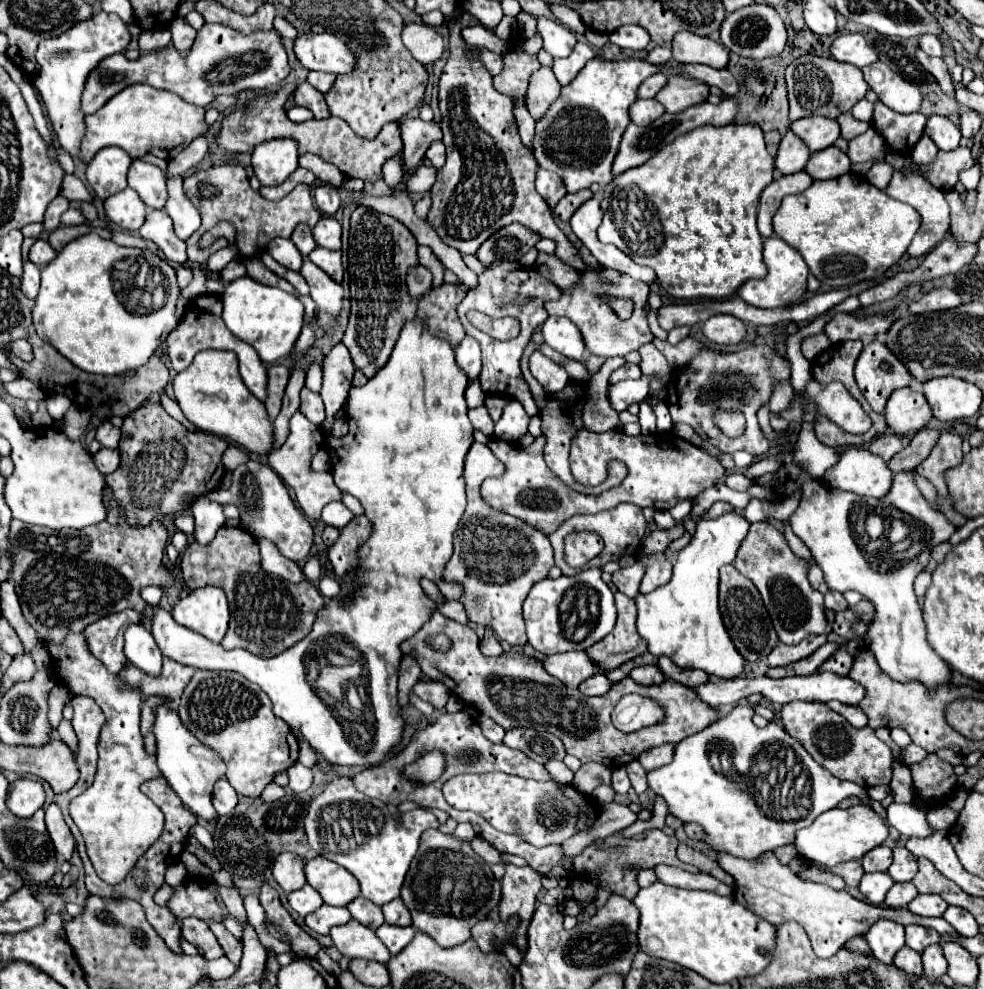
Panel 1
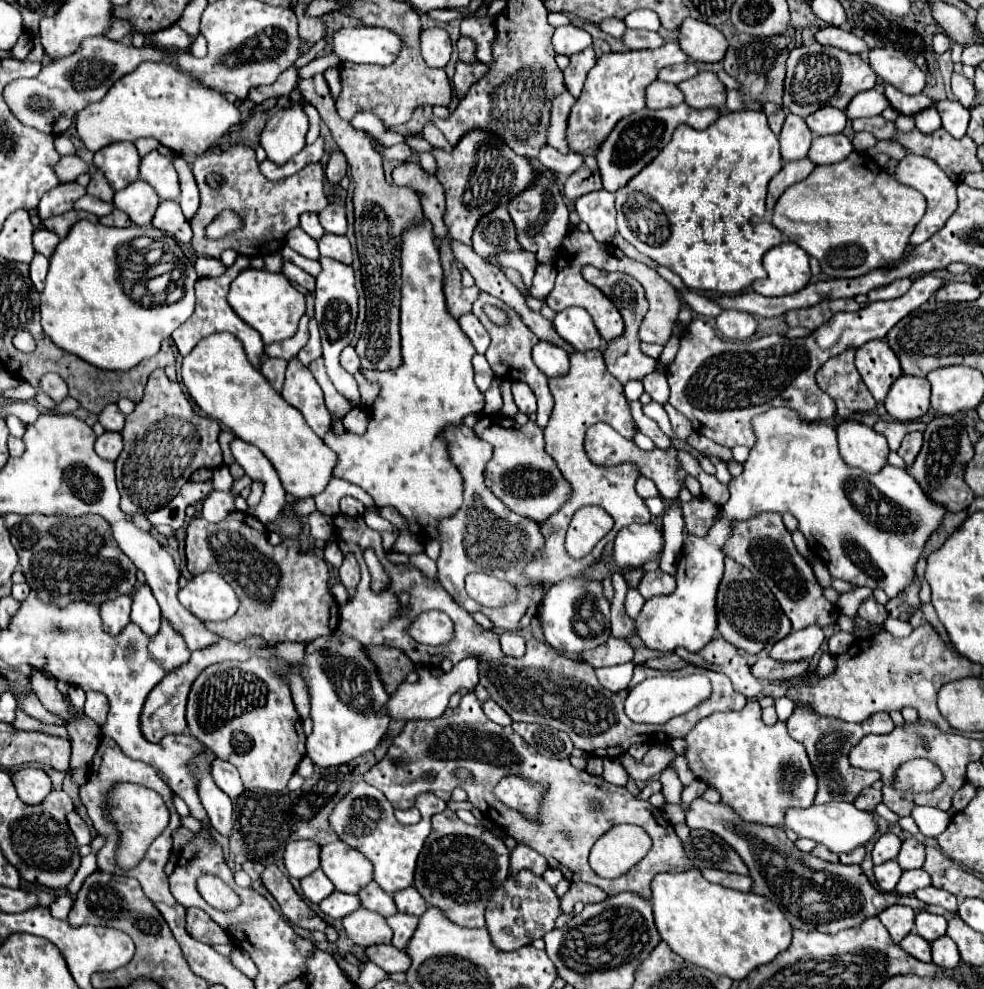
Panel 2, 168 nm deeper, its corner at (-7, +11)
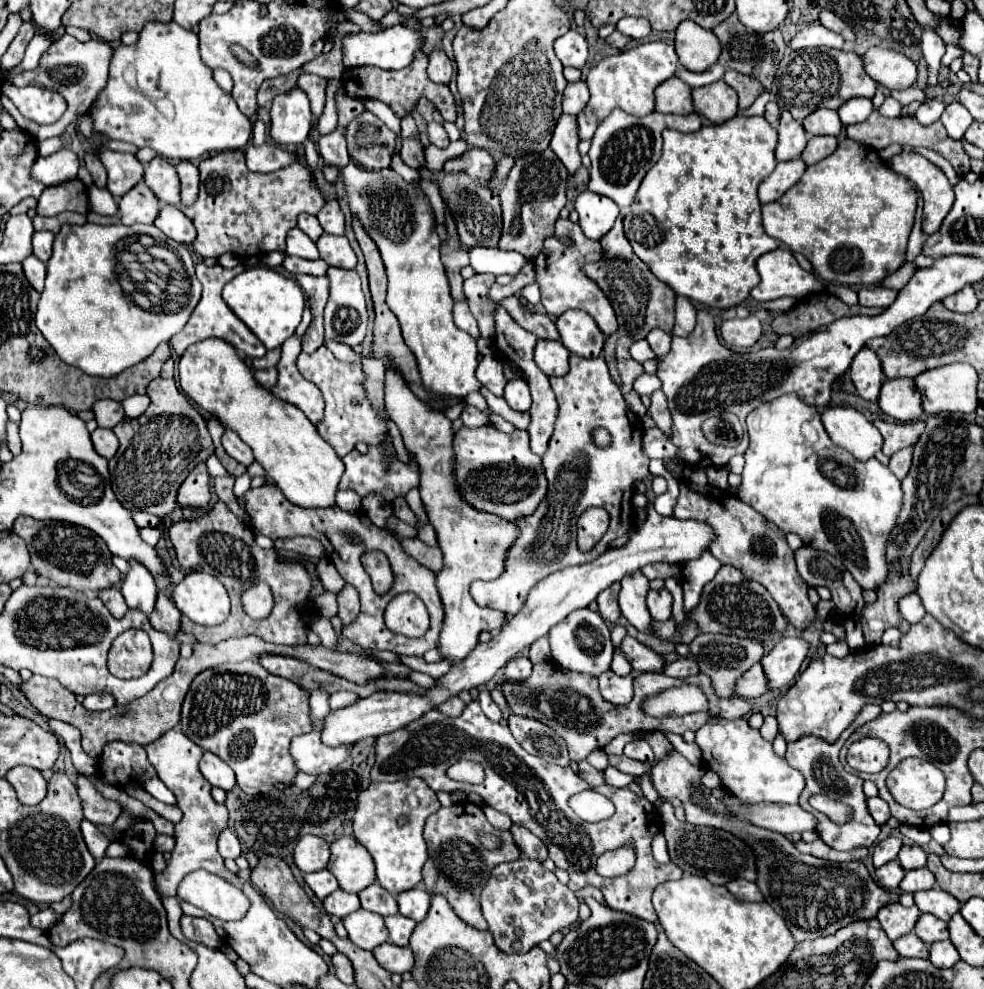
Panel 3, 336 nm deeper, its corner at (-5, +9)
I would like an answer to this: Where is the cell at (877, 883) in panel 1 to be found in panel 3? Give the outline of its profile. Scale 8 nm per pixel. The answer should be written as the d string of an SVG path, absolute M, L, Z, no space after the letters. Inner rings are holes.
M895 860L889 862L889 864L885 864L885 866L881 866L881 868L877 868L875 874L877 874L879 884L883 888L887 888L887 890L897 890L899 882L903 880L903 868Z

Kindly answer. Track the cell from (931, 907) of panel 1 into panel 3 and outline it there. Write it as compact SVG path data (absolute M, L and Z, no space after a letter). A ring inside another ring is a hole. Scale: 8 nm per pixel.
M939 888L915 892L915 904L921 912L929 912L929 914L945 920L945 922L949 922L951 916L961 910L959 900L955 900L949 892L943 892Z

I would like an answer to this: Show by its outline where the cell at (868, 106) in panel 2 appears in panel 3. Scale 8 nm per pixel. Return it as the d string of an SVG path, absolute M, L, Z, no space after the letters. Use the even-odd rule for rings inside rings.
M851 98L837 110L837 114L839 114L841 122L845 126L849 126L849 124L865 122L871 110L873 110L873 104L869 98Z

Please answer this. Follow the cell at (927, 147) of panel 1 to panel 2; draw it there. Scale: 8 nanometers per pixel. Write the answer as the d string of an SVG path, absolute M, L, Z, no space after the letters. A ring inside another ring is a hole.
M931 106L931 110L925 110L923 114L919 114L919 118L915 118L915 124L917 124L917 130L921 134L933 134L935 130L939 130L942 126L935 106Z

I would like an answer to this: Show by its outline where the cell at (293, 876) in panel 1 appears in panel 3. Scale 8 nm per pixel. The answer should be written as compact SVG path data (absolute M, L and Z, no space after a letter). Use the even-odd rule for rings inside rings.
M303 836L297 842L297 848L293 852L295 864L301 872L317 872L323 870L329 862L329 844L321 840L319 836Z

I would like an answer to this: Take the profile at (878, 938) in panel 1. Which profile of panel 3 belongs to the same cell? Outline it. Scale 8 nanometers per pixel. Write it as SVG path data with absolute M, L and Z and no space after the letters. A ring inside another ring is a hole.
M899 902L895 904L887 904L879 910L877 918L885 930L885 934L889 936L889 940L897 940L905 934L909 934L913 928L915 928L915 922L919 918L919 908L917 906L911 906L911 908L905 908L901 906Z

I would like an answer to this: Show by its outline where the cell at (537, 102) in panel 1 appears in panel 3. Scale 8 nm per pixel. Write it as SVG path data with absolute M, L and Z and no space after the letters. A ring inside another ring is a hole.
M561 116L561 120L557 122L557 128L553 132L551 150L563 162L569 176L573 176L577 172L577 168L581 168L581 154L577 150L577 144L579 144L577 120L573 116Z

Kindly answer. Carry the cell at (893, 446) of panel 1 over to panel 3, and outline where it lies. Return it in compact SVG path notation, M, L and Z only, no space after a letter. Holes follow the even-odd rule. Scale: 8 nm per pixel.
M875 420L873 424L881 432L881 436L885 438L883 454L887 454L887 456L893 456L901 448L913 446L919 440L919 436L923 434L923 430L925 430L925 422L923 420L917 420L917 422Z

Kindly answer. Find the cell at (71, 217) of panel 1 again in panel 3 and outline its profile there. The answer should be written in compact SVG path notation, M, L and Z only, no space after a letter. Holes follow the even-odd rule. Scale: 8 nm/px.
M95 184L89 186L89 210L105 216L117 214L117 202L107 188L99 188Z

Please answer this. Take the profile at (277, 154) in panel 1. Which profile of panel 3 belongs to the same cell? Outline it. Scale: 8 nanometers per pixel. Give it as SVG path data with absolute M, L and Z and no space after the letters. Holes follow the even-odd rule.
M293 88L273 100L271 106L271 138L277 144L299 146L311 132L311 108L309 98L301 88Z

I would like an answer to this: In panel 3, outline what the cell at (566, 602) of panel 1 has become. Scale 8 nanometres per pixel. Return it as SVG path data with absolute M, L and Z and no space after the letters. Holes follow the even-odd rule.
M589 608L571 612L565 620L553 626L549 632L549 644L551 644L553 660L567 670L589 674L589 676L601 676L611 666L613 644L609 638L609 628L605 620L599 616L599 612L591 612Z

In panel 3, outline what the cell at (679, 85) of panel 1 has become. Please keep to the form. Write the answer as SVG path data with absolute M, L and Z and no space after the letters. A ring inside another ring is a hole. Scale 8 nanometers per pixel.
M723 80L713 82L705 88L693 90L695 112L711 120L713 124L723 124L737 114L737 92Z

